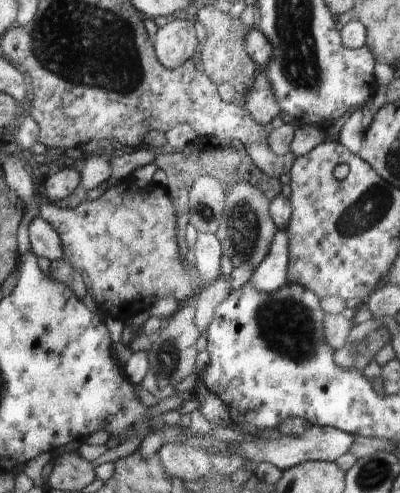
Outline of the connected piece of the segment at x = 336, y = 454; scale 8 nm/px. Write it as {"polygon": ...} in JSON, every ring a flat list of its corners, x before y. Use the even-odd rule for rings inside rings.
{"polygon":[[312,425,304,434,296,436,282,435,280,440,259,440,252,443,234,442,233,447,247,459,252,459,254,462,271,462,279,469,286,470,290,467,299,465,306,461,326,461,336,462,338,458,349,452,354,446,355,436,335,429,331,426]]}

